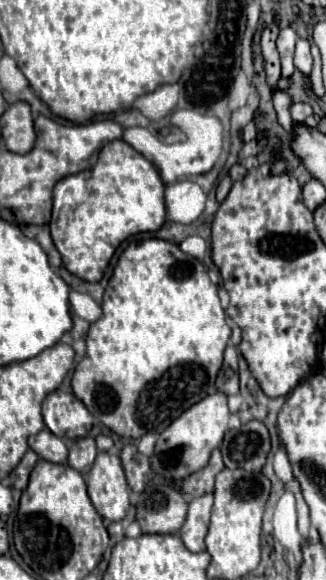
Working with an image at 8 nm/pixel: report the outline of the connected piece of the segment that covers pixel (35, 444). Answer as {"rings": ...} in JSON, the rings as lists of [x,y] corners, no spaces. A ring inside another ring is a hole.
{"rings":[[[44,428],[42,432],[34,434],[28,438],[28,446],[38,454],[42,456],[44,460],[48,462],[56,462],[56,464],[66,464],[68,460],[68,448],[66,444],[54,436],[48,428]]]}

